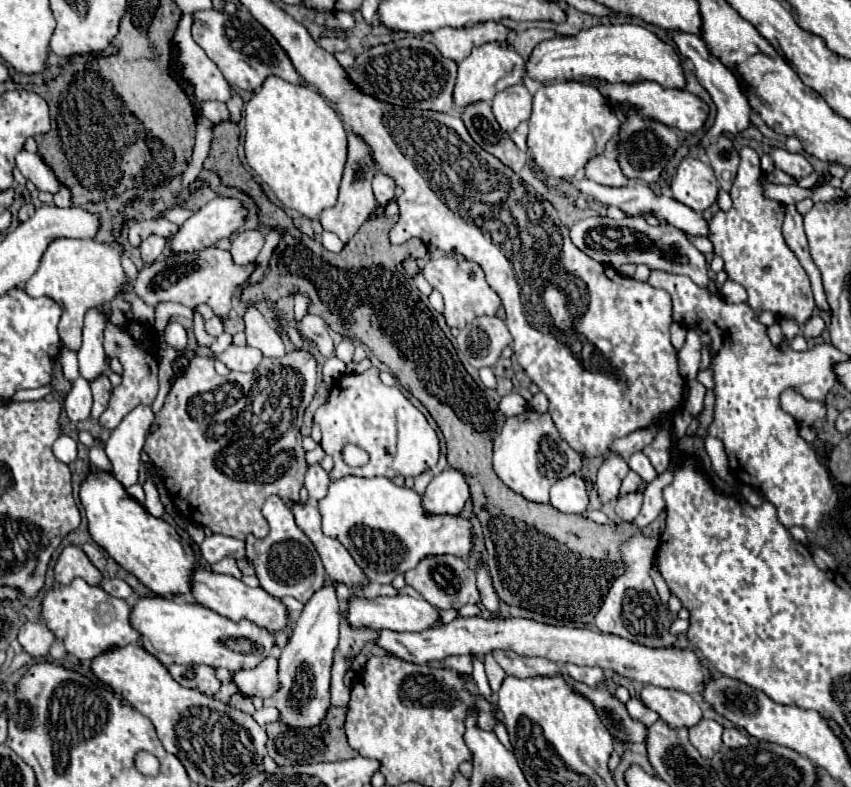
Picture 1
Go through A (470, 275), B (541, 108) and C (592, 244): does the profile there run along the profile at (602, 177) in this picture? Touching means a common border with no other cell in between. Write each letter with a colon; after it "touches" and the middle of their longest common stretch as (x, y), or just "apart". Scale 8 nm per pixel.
A: apart
B: touches (591, 158)
C: apart

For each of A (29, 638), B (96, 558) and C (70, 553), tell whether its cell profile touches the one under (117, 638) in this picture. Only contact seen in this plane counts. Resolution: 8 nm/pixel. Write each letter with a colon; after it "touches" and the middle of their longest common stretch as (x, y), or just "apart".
A: touches (48, 628)
B: apart
C: touches (83, 579)

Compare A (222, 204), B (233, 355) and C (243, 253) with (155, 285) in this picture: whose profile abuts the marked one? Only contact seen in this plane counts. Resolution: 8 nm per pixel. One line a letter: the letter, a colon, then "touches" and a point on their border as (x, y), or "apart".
A: touches (193, 251)
B: apart
C: touches (235, 262)

